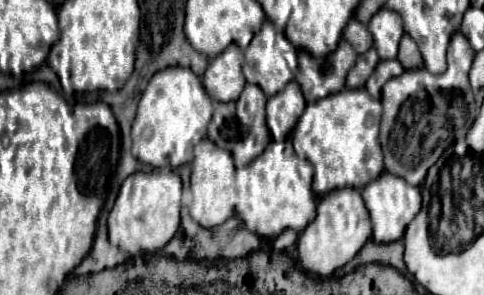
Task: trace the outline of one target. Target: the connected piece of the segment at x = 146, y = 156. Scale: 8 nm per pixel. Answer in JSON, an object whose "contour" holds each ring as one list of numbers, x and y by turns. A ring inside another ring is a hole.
{"contour":[[168,66,154,74,138,102,138,112,132,122,132,154,150,166,178,168,192,160,192,148,206,136,212,118,212,102,202,90,200,78,182,66]]}

